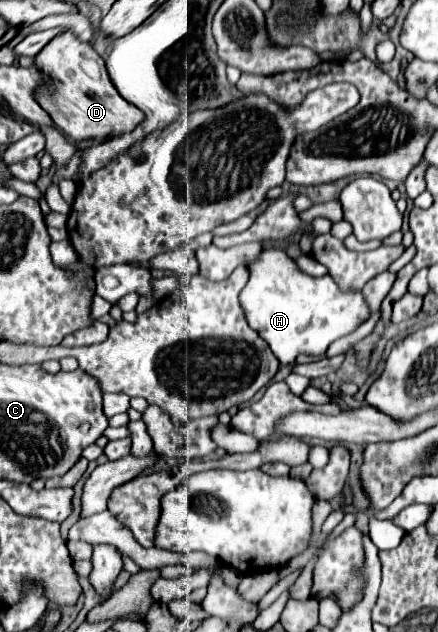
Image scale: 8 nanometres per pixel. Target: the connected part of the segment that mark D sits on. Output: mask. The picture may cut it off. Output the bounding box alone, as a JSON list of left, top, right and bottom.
[36,30,146,142]

